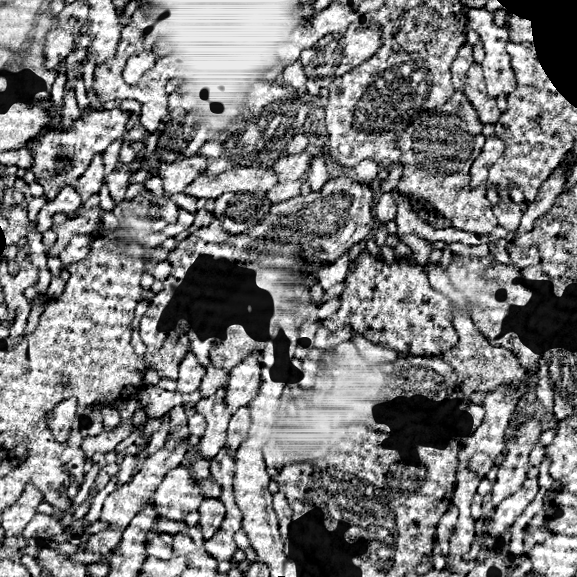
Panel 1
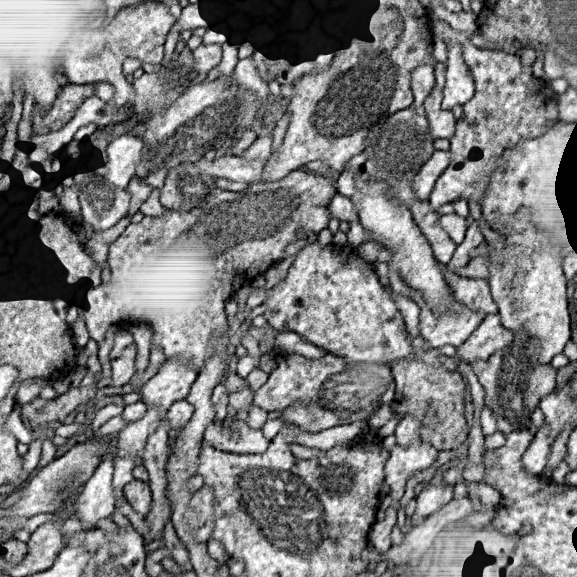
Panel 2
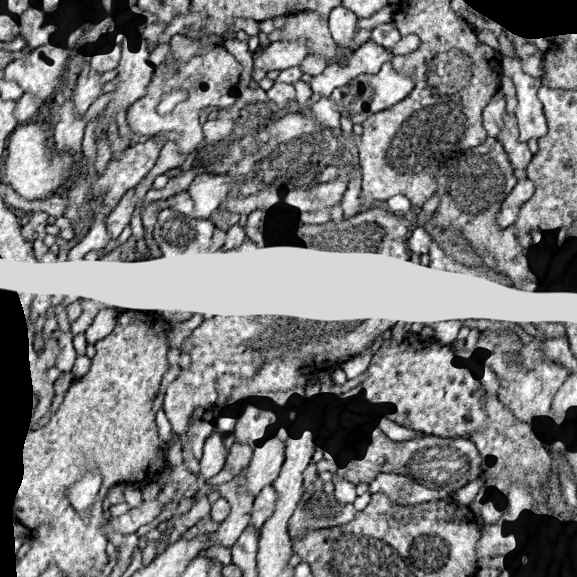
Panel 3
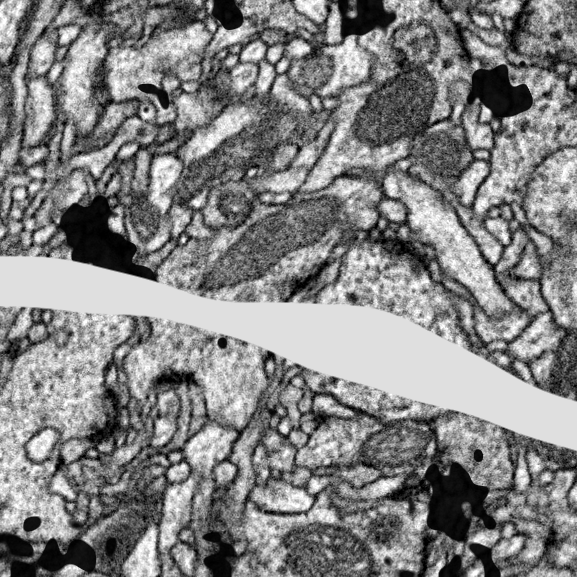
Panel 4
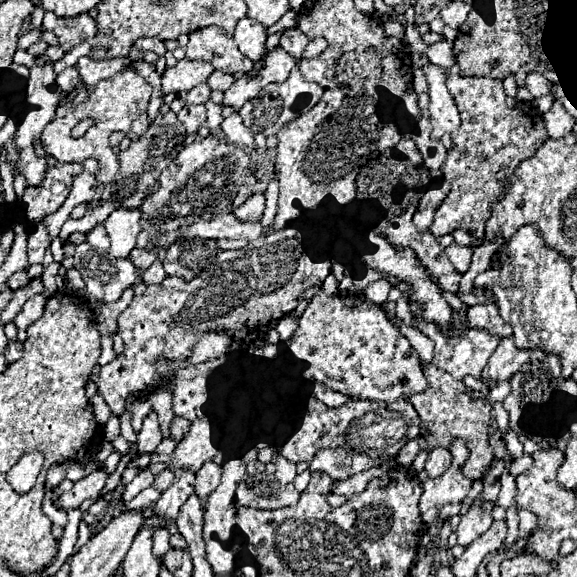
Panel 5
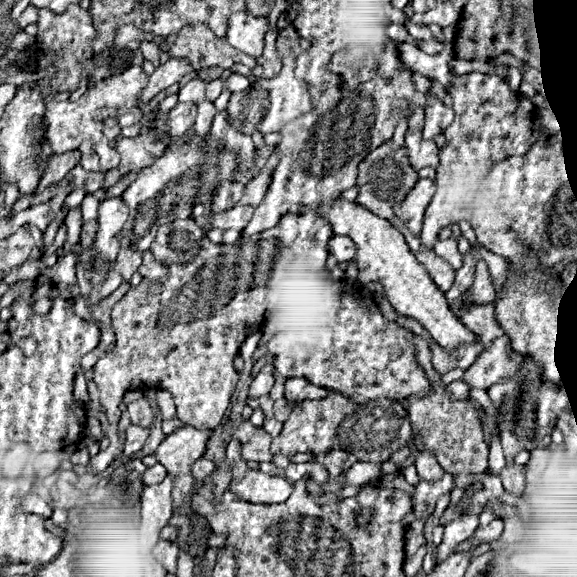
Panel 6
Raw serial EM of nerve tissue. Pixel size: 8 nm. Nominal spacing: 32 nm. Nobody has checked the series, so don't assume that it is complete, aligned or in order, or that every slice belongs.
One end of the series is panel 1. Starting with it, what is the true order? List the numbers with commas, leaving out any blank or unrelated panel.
1, 3, 5, 2, 4, 6

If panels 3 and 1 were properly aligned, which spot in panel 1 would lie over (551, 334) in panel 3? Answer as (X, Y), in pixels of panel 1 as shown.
(524, 262)

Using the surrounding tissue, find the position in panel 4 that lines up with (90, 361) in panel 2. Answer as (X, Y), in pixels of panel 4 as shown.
(133, 420)

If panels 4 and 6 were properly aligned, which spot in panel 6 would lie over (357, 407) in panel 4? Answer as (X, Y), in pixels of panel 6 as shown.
(330, 386)

